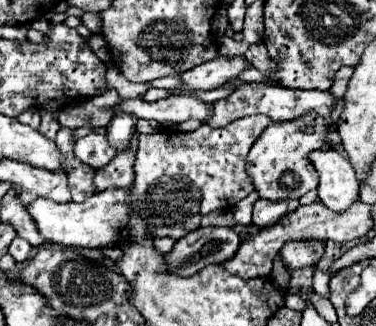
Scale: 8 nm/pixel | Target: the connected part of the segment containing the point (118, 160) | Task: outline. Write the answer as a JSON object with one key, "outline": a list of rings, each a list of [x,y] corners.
{"outline":[[[134,137],[128,145],[126,151],[118,153],[106,167],[96,171],[96,191],[110,189],[110,187],[128,187],[134,181],[134,159],[136,159],[136,147],[138,147],[138,137]]]}

